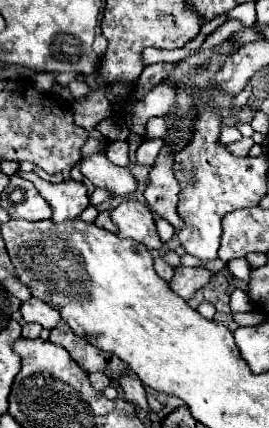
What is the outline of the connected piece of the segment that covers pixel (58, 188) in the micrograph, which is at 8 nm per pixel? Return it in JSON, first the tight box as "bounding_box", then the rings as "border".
{"bounding_box":[17,171,88,224],"border":[[[18,171],[17,174],[30,180],[36,186],[36,190],[42,194],[42,198],[50,204],[52,220],[56,224],[78,218],[80,212],[88,206],[88,194],[86,194],[86,186],[82,182],[66,180],[60,184],[52,184],[52,182],[42,180],[34,172]]]}

